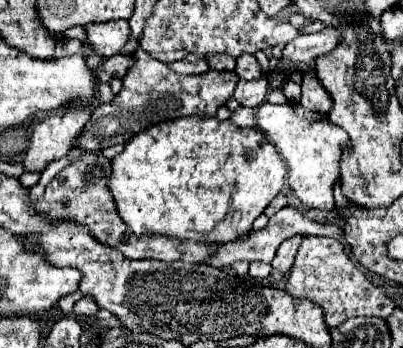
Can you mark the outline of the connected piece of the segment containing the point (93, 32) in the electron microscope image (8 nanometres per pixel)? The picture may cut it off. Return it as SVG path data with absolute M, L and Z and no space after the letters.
M124 20L106 24L86 24L84 30L88 34L86 42L94 48L96 54L102 56L116 56L130 36L130 26Z

